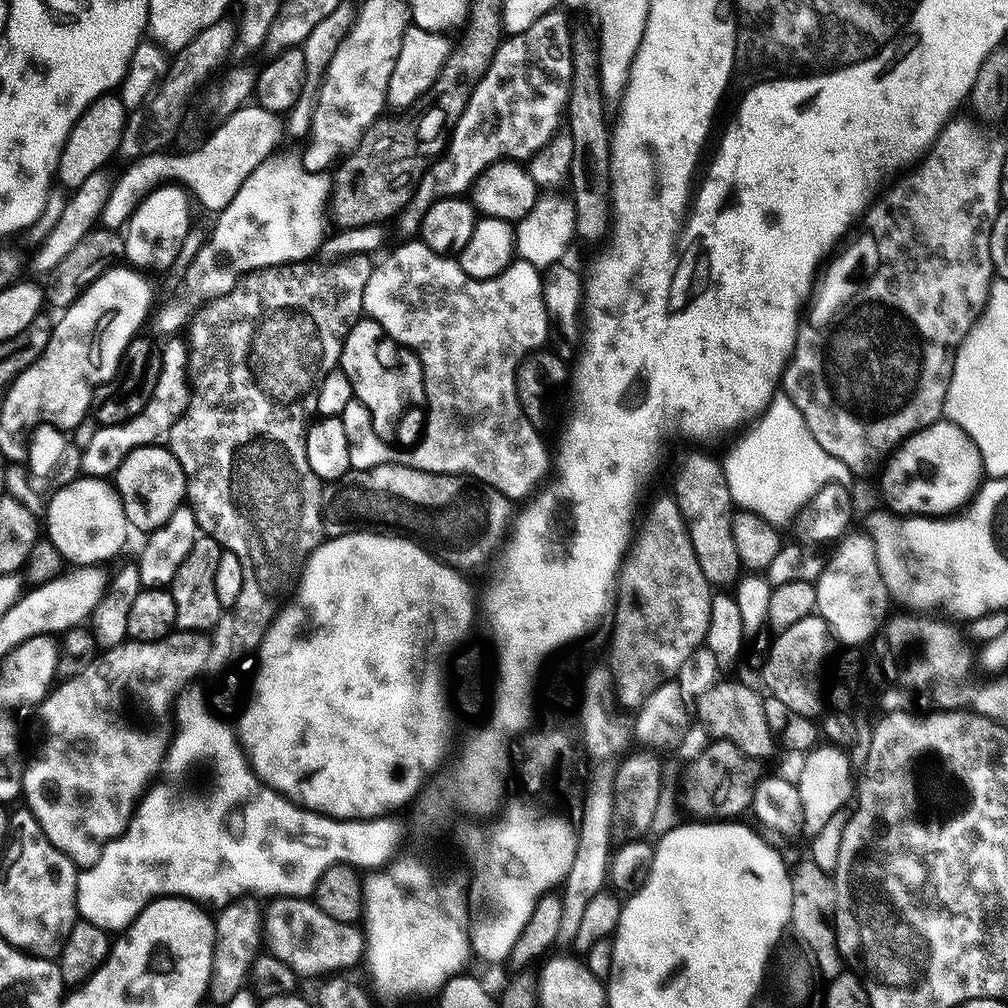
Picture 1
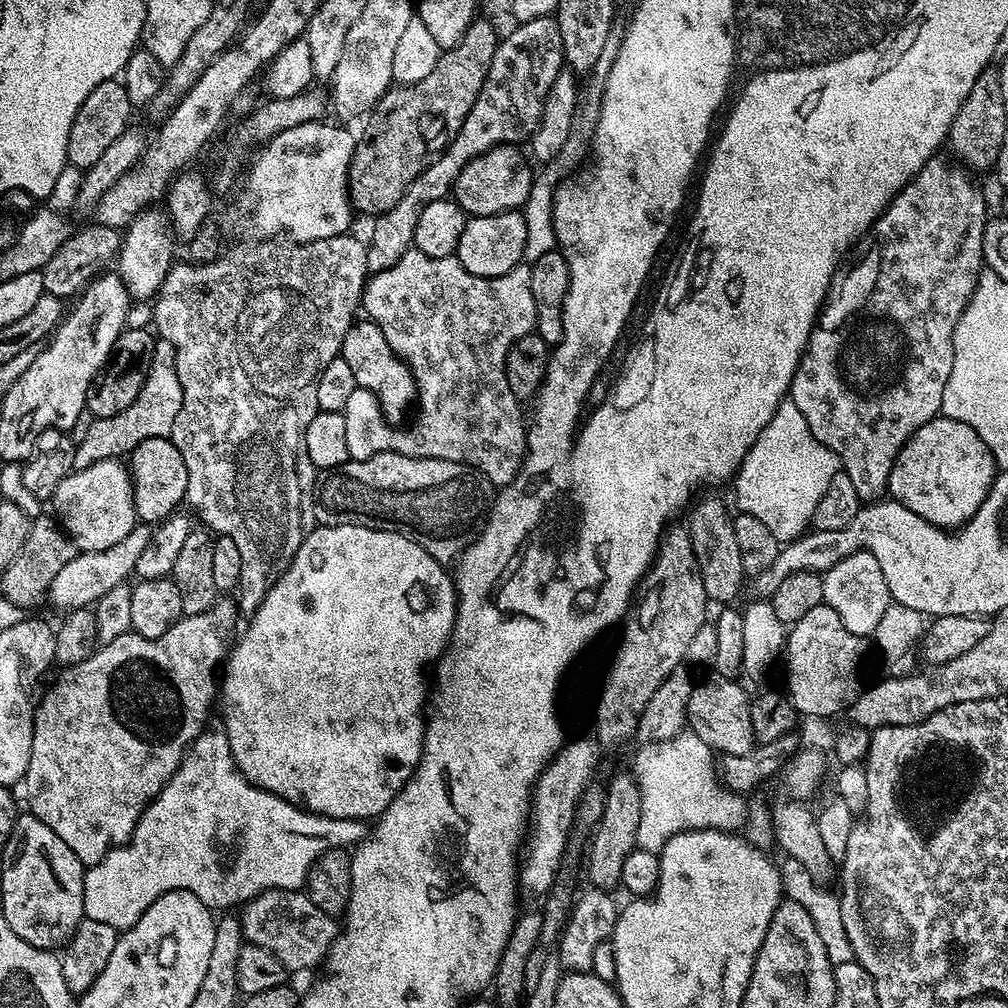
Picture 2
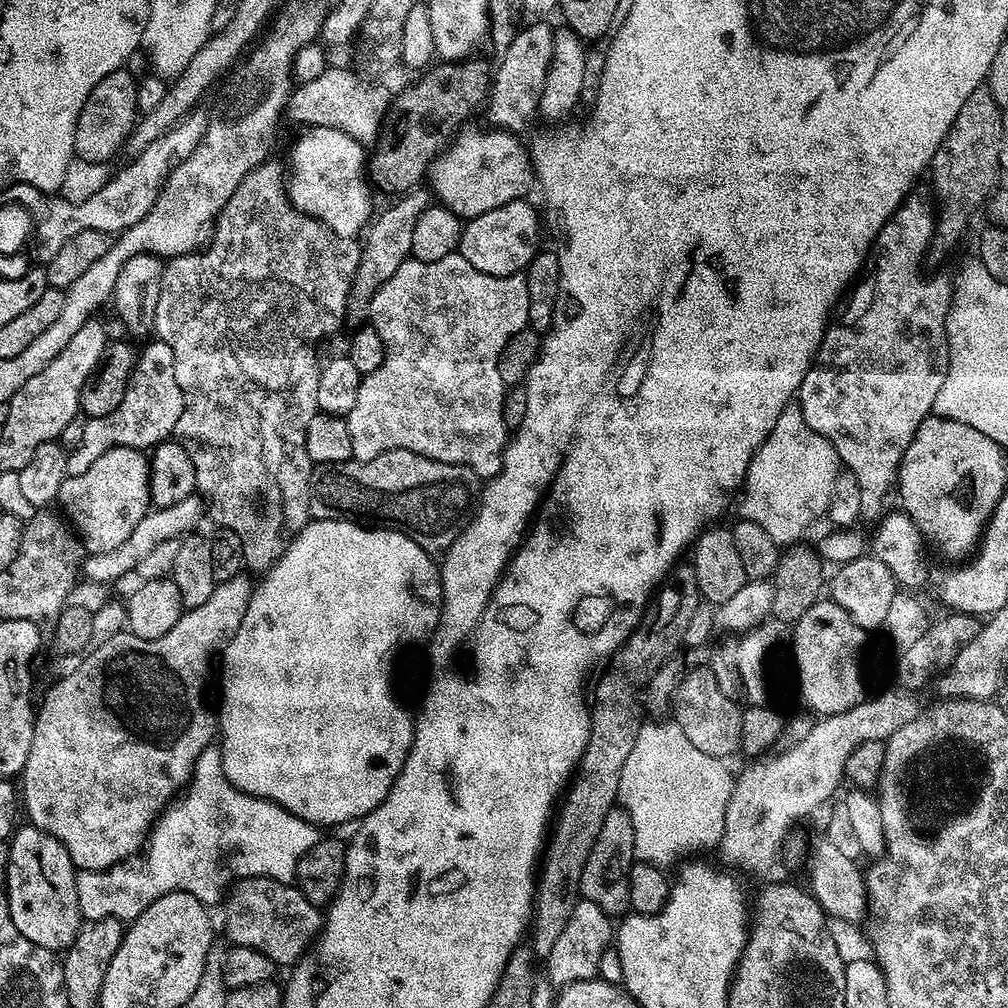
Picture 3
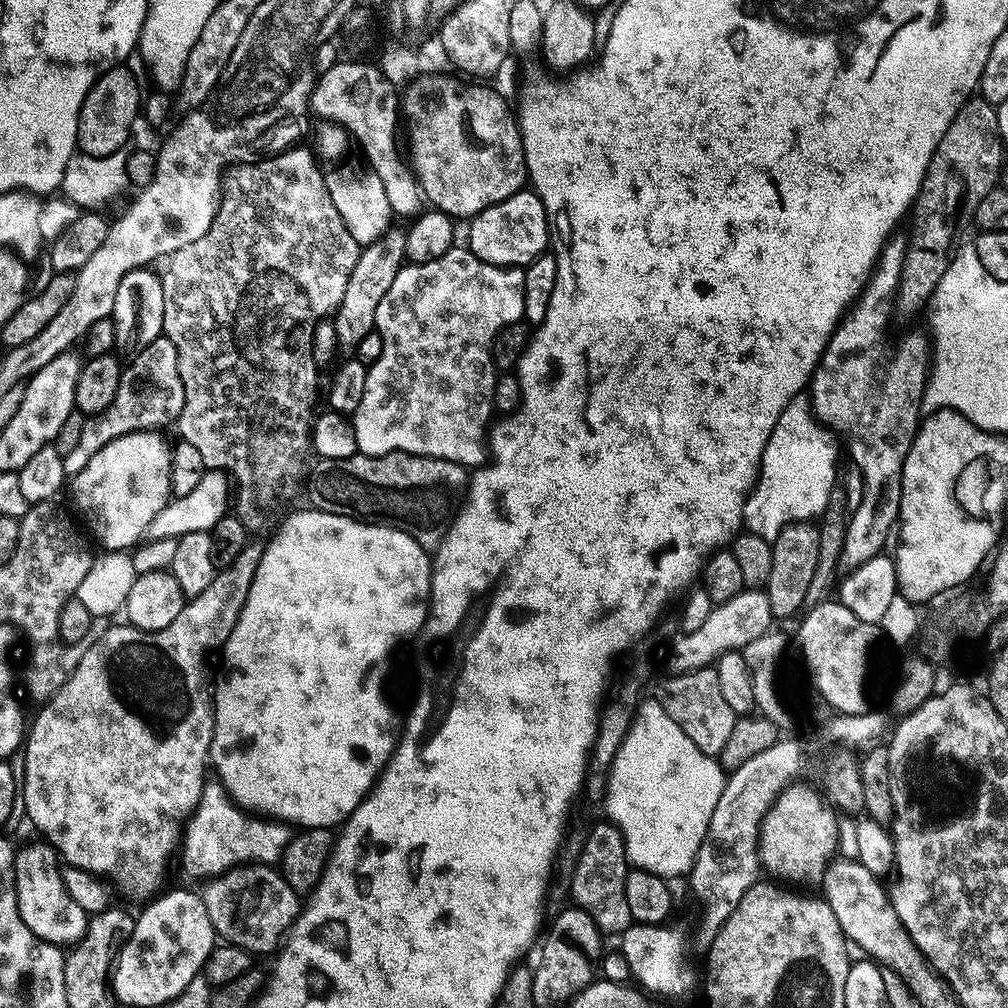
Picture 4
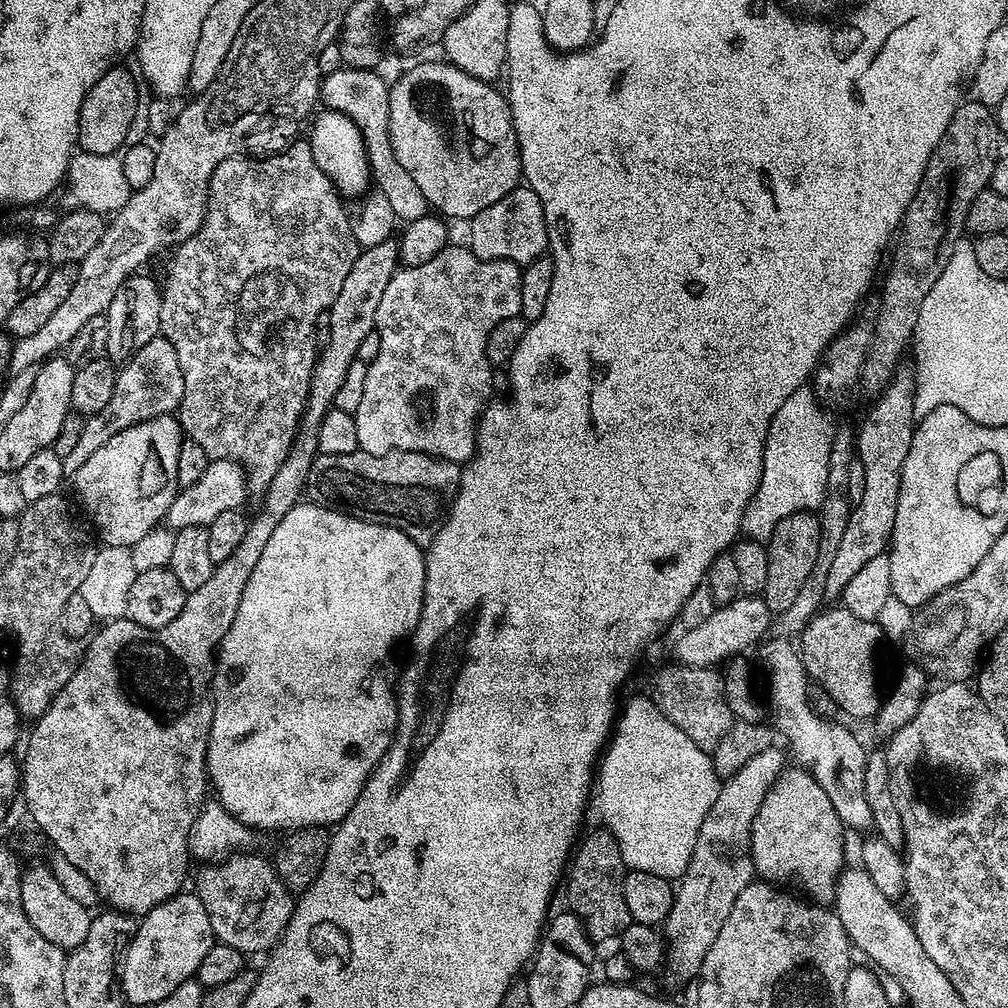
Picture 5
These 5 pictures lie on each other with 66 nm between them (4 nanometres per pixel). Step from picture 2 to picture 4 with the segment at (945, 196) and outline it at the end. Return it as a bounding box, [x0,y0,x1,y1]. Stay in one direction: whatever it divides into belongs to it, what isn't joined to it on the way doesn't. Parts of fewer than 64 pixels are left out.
[810,234,934,570]

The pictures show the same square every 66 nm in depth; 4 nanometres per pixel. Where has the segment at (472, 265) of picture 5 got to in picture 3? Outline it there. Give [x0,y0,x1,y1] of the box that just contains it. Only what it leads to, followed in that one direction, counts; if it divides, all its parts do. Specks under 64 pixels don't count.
[346,251,530,478]

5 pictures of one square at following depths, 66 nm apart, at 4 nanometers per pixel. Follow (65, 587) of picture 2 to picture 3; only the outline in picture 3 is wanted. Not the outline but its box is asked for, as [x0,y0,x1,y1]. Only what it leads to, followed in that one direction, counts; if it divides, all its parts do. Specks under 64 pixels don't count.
[83,494,206,584]

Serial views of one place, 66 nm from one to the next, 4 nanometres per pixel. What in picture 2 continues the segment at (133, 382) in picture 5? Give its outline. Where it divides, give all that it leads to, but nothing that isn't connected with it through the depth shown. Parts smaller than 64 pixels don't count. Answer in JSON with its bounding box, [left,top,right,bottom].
[73,339,183,470]

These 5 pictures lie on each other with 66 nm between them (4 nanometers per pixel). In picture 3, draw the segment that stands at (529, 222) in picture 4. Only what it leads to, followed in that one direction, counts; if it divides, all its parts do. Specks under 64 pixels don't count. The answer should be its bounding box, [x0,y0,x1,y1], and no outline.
[458,199,541,276]

